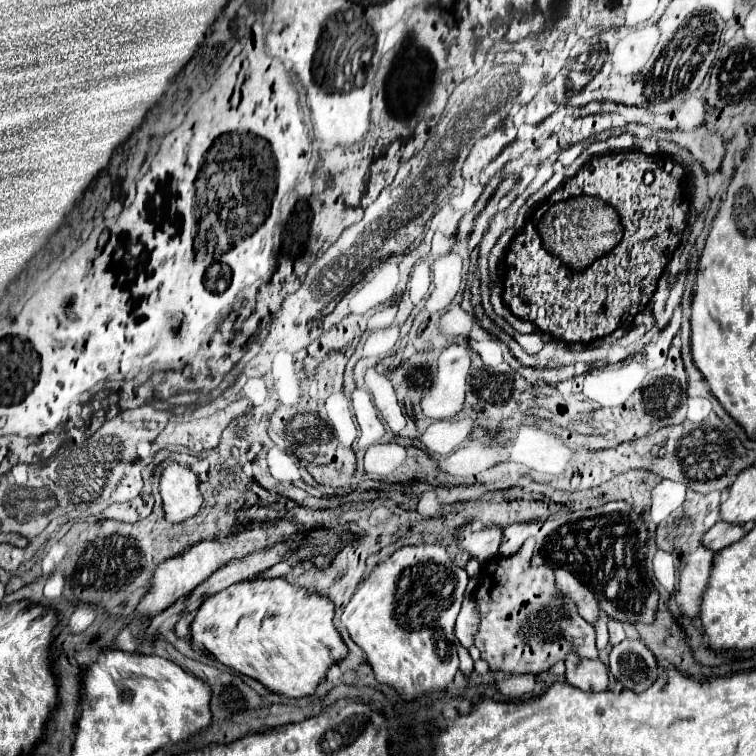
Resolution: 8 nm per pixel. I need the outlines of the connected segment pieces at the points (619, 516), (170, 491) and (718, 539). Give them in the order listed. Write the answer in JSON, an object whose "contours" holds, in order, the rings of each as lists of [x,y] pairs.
{"contours":[[[[612,501],[606,503],[602,507],[594,507],[594,509],[586,509],[586,511],[574,511],[568,515],[558,515],[554,519],[542,521],[542,523],[516,523],[504,529],[504,539],[500,545],[500,555],[502,557],[512,557],[514,553],[518,553],[522,549],[522,543],[530,537],[536,539],[536,549],[534,555],[530,559],[530,565],[538,567],[538,565],[548,565],[554,569],[554,565],[558,565],[560,569],[570,569],[570,573],[574,573],[574,577],[578,577],[578,581],[582,581],[582,585],[586,585],[594,597],[598,599],[600,609],[604,609],[604,613],[616,621],[622,623],[644,623],[650,625],[656,619],[656,611],[658,611],[658,591],[652,585],[648,573],[646,573],[646,555],[644,555],[644,545],[646,545],[646,525],[644,519],[624,501]]],[[[170,463],[160,475],[160,495],[164,501],[164,513],[170,523],[182,523],[194,517],[202,505],[198,491],[198,477],[190,467]]],[[[716,523],[706,535],[702,537],[702,545],[706,545],[712,551],[720,551],[744,537],[744,529],[740,525],[728,525],[728,523]]]]}

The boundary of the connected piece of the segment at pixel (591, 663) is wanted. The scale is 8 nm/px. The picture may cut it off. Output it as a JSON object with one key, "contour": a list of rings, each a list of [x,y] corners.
{"contour":[[[576,651],[566,655],[566,681],[582,691],[604,691],[608,687],[608,667],[600,659],[584,659]]]}

